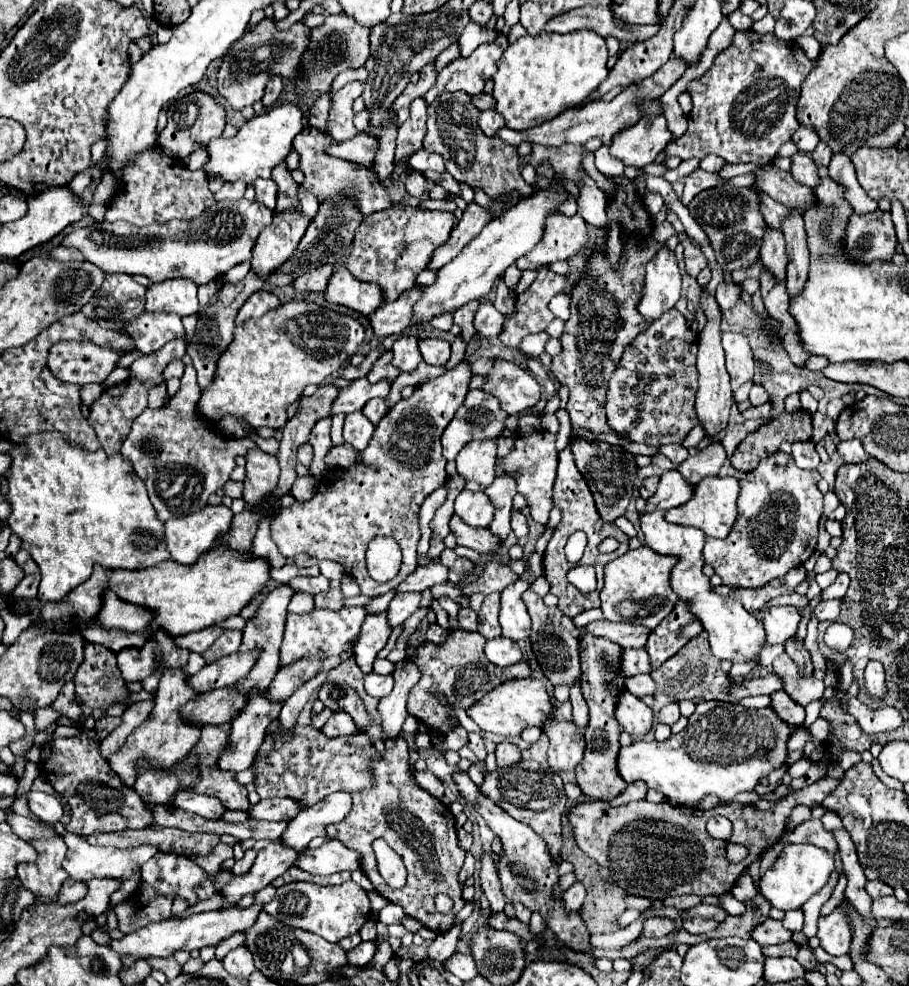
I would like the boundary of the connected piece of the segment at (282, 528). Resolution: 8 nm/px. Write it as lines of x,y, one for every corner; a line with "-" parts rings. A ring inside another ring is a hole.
459,363
457,367
443,373
441,377
417,385
415,393
409,399
401,399
385,415
385,419
377,425
377,429
369,441
369,447
365,451
361,451
361,455
359,455
361,457
359,465
355,465
351,469
329,469
321,477
319,489
311,501
305,501
305,503
295,501
293,505
281,509
279,517
271,525
271,539
277,543
279,551
287,559
293,559
297,553
307,553
315,559
337,561
339,565
343,565
345,573
351,575
359,583
361,593
367,597
383,595
383,593
391,591
393,587
397,587
407,575
411,575
411,571
415,571
415,567
417,567
419,507
427,495
431,495
437,487
443,487
443,483
447,481
447,473
445,473
447,461
441,455
439,439
441,439
441,433
445,431
445,427
449,425
449,421
453,419
455,411
459,409
459,405
465,401
469,381
471,381
469,363
-
377,535
393,537
403,551
401,569
399,569
397,577
387,583
377,583
375,579
371,579
367,573
367,567
365,567
365,549
367,549
369,541

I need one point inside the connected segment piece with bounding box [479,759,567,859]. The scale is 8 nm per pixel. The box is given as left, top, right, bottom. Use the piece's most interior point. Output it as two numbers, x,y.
534,795

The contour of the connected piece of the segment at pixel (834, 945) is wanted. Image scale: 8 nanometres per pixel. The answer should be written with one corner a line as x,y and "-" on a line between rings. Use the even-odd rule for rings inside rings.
837,909
831,915
821,917
817,937
829,955
847,955
851,947
851,927
847,925
845,911

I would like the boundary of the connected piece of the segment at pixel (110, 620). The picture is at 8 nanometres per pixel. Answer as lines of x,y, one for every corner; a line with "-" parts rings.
107,591
107,595
103,597
103,607
97,615
97,621
111,629
125,629
125,631
143,631
147,627
147,623
151,621
151,611
125,603
121,601
115,593

